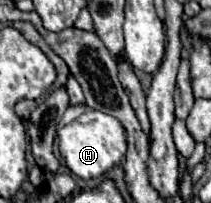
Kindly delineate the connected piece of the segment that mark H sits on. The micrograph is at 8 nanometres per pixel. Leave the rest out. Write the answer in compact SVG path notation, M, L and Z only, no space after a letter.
M89 109L73 123L61 127L57 131L57 139L59 139L59 153L65 159L65 165L69 167L71 173L75 173L85 181L99 179L101 175L105 175L115 163L119 163L125 157L127 151L123 125L115 117L95 109Z

